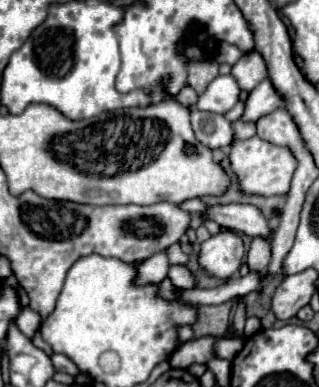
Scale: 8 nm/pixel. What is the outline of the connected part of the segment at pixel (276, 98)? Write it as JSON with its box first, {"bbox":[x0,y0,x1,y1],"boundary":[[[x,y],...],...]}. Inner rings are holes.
{"bbox":[242,78,284,122],"boundary":[[[266,78],[264,82],[260,82],[248,96],[246,100],[246,112],[242,116],[242,120],[250,120],[256,122],[260,116],[274,112],[276,108],[284,106],[284,96],[280,96],[276,92],[276,88],[272,86],[272,82]]]}

